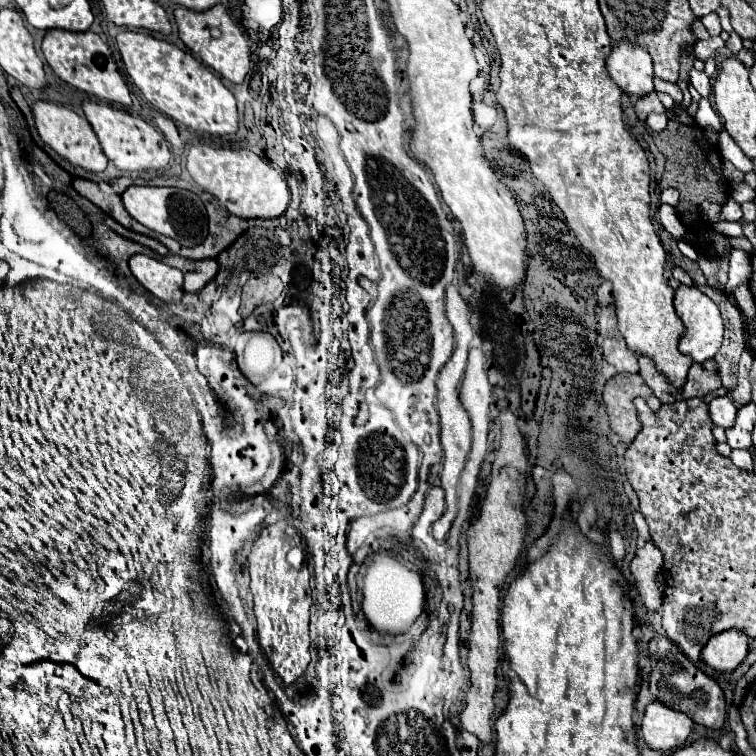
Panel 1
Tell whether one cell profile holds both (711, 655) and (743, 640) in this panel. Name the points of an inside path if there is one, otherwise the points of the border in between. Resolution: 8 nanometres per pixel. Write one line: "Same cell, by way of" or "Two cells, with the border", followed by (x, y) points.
Same cell, by way of (728, 648)

